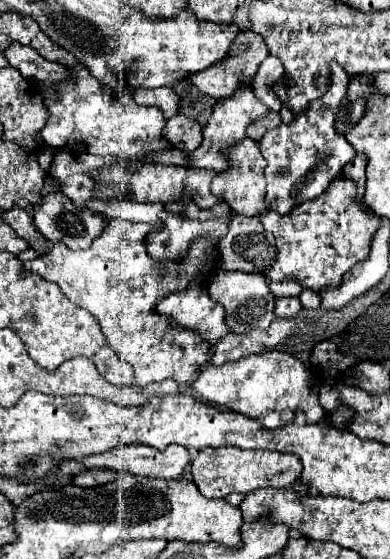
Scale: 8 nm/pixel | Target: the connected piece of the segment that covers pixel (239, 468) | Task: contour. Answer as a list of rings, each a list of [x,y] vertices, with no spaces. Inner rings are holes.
[[[224,445],[218,449],[206,447],[192,459],[194,483],[206,497],[226,497],[230,493],[250,493],[256,489],[288,489],[302,473],[302,463],[290,453],[278,451],[254,451]]]

